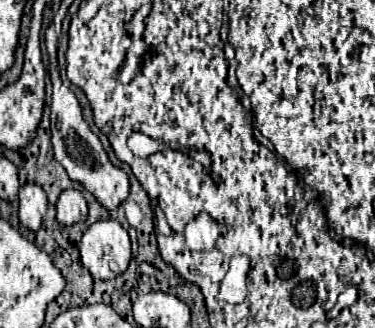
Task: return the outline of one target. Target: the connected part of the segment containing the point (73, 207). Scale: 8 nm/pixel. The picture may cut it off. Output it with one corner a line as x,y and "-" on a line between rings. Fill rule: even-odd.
65,190
57,200
57,220
63,226
73,226
87,220
87,202
79,190

